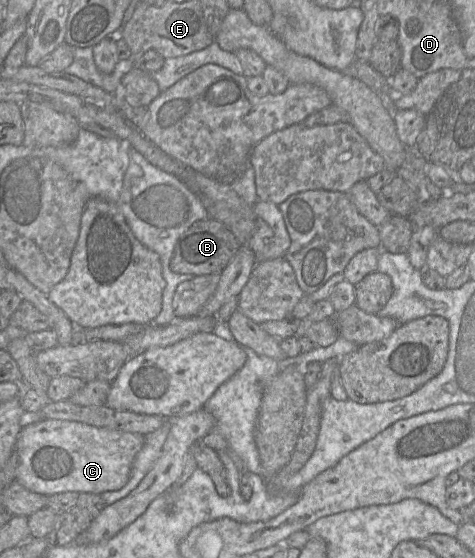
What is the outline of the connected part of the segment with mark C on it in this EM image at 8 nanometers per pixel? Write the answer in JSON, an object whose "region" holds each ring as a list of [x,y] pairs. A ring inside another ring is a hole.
{"region":[[[42,419],[24,425],[17,438],[16,452],[19,463],[16,469],[16,481],[28,490],[50,496],[64,492],[101,494],[117,491],[129,481],[136,455],[142,449],[145,436],[138,433],[91,426],[85,423]]]}

